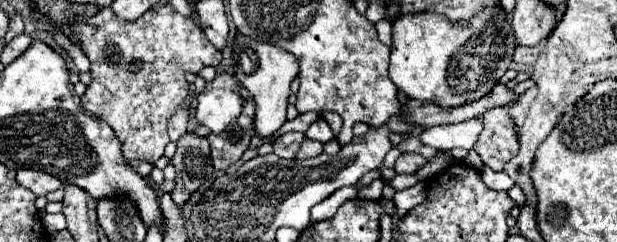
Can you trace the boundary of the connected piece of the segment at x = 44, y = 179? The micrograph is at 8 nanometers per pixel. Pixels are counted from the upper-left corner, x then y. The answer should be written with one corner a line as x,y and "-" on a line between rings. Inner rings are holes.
17,169
17,183
35,195
47,195
61,187
61,181
57,177
35,169

